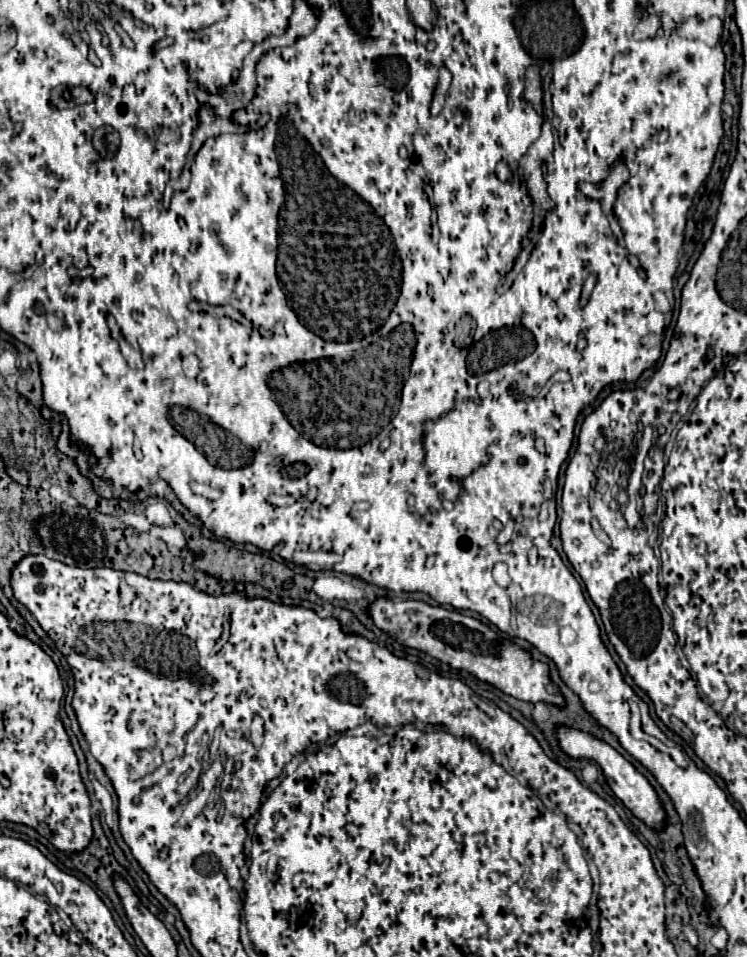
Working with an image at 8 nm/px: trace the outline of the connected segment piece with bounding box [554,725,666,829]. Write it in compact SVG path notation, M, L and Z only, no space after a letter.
M558 725L558 727L554 729L554 735L556 735L556 739L558 739L558 747L560 747L568 757L572 757L572 759L576 759L576 761L578 761L578 759L586 759L586 761L592 761L592 763L600 765L600 767L602 767L602 773L604 773L604 777L606 777L608 787L614 791L614 795L616 795L640 821L644 821L648 827L654 827L654 829L662 827L662 819L666 817L666 813L662 811L662 805L658 803L656 791L654 791L652 785L648 783L648 779L646 779L642 773L638 773L638 771L634 769L634 765L632 765L630 761L626 761L616 749L612 749L608 743L592 737L590 733L584 733L584 731L580 731L580 729L572 729L572 727L566 727L566 725Z

